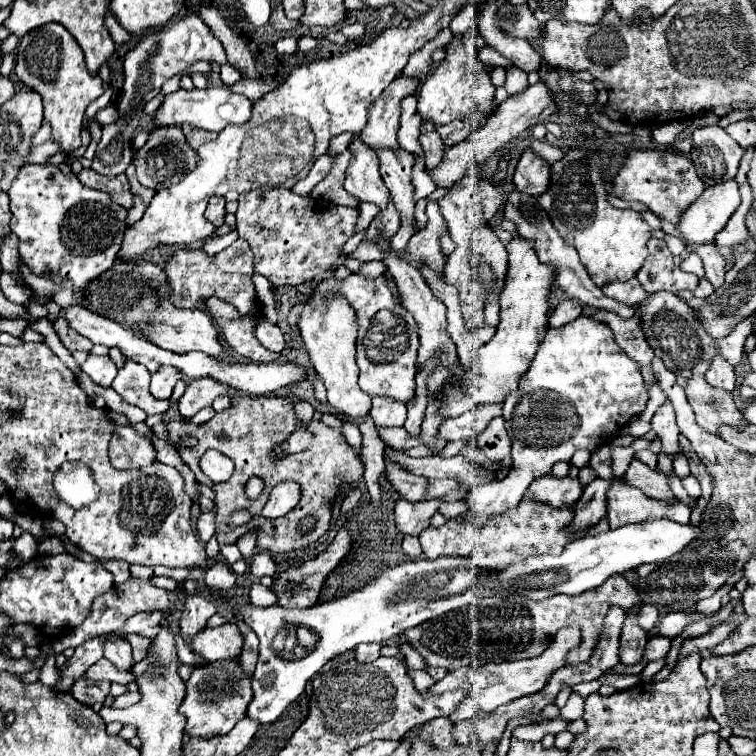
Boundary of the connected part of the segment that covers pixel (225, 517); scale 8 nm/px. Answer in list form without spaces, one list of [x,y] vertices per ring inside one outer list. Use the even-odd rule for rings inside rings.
[[[235,395],[233,397],[233,407],[215,413],[215,417],[203,425],[193,425],[193,423],[183,423],[179,421],[179,415],[175,415],[173,419],[167,421],[167,429],[169,435],[173,439],[173,443],[177,443],[181,437],[191,435],[197,439],[195,447],[181,447],[179,455],[183,457],[183,461],[191,467],[191,471],[195,473],[195,479],[203,485],[211,485],[211,479],[201,471],[199,467],[199,459],[207,449],[217,449],[223,455],[227,455],[233,463],[235,463],[235,471],[231,475],[231,479],[217,483],[213,489],[217,491],[215,497],[215,507],[217,507],[217,541],[219,545],[227,545],[227,543],[235,543],[243,533],[251,531],[253,527],[259,527],[259,539],[257,539],[257,547],[261,551],[269,551],[269,553],[287,553],[293,549],[301,549],[307,545],[313,545],[319,537],[323,537],[323,533],[329,529],[329,519],[331,519],[331,505],[329,501],[337,495],[339,485],[347,483],[347,485],[355,485],[359,481],[359,477],[363,475],[363,463],[357,459],[353,447],[331,427],[327,427],[323,421],[311,421],[311,431],[315,435],[313,445],[309,445],[305,451],[295,453],[295,455],[285,455],[281,459],[273,457],[273,449],[277,445],[281,445],[281,441],[287,441],[287,437],[297,429],[297,417],[293,411],[293,403],[271,395],[271,397],[241,397]],[[249,477],[261,477],[265,481],[265,489],[261,493],[261,497],[257,501],[249,501],[245,497],[245,483],[249,481]],[[283,481],[299,481],[301,485],[301,499],[295,505],[295,509],[291,509],[287,515],[277,517],[277,519],[265,519],[261,515],[265,503],[269,501],[269,493],[275,485],[283,483]],[[235,511],[249,511],[253,515],[253,519],[249,523],[243,525],[243,529],[235,529],[229,525],[229,519]],[[305,517],[315,517],[317,523],[313,527],[313,531],[303,533],[299,529],[299,521]]]

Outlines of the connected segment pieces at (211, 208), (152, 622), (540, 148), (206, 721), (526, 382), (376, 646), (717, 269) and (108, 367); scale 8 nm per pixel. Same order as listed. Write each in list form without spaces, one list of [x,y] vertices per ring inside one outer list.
[[[213,197],[211,199],[211,203],[207,205],[207,213],[205,213],[205,217],[209,219],[209,221],[213,221],[213,225],[223,225],[223,221],[225,221],[225,197]]]
[[[153,611],[153,613],[137,613],[125,623],[125,633],[143,633],[149,627],[157,627],[161,623],[163,611]]]
[[[533,139],[533,141],[529,141],[529,149],[537,151],[537,155],[539,155],[539,157],[543,157],[545,161],[549,161],[549,163],[557,161],[559,157],[563,157],[563,151],[561,151],[559,147],[555,147],[555,145],[547,143],[545,139],[543,139],[543,141],[539,141],[539,139]]]
[[[223,659],[213,663],[203,663],[203,667],[193,669],[187,681],[187,695],[179,707],[185,715],[185,733],[189,737],[211,739],[217,735],[227,735],[239,719],[247,713],[247,703],[251,703],[251,677],[243,675],[239,659]]]
[[[577,317],[557,329],[547,329],[527,375],[523,375],[519,381],[519,389],[503,403],[503,419],[505,429],[513,441],[511,457],[515,467],[501,481],[475,487],[473,495],[469,497],[471,511],[475,515],[489,517],[515,507],[523,499],[531,481],[547,475],[557,461],[571,461],[577,449],[595,451],[599,445],[611,441],[611,437],[619,433],[633,417],[643,413],[645,405],[647,391],[643,387],[641,367],[615,343],[609,325],[591,317]]]
[[[365,643],[365,645],[359,645],[355,659],[359,663],[371,663],[371,661],[375,661],[379,657],[379,651],[381,651],[383,645],[385,643]]]
[[[703,243],[695,249],[695,253],[703,259],[705,277],[711,281],[711,285],[715,289],[719,289],[723,285],[723,279],[725,279],[725,259],[717,251],[717,245],[715,243]]]
[[[89,355],[89,359],[81,365],[81,369],[101,387],[111,387],[113,379],[117,375],[117,367],[115,367],[115,363],[111,361],[109,355],[105,355],[105,357]]]

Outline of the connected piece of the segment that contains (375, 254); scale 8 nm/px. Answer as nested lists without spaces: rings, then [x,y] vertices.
[[[364,241],[358,249],[349,255],[351,258],[358,259],[362,262],[384,261],[393,251],[381,251],[375,243]]]

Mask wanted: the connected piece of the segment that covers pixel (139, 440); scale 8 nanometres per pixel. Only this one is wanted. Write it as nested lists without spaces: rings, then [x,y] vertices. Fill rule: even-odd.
[[[125,425],[111,437],[109,459],[115,469],[141,469],[157,459],[157,449],[149,437],[139,435],[133,425]]]

